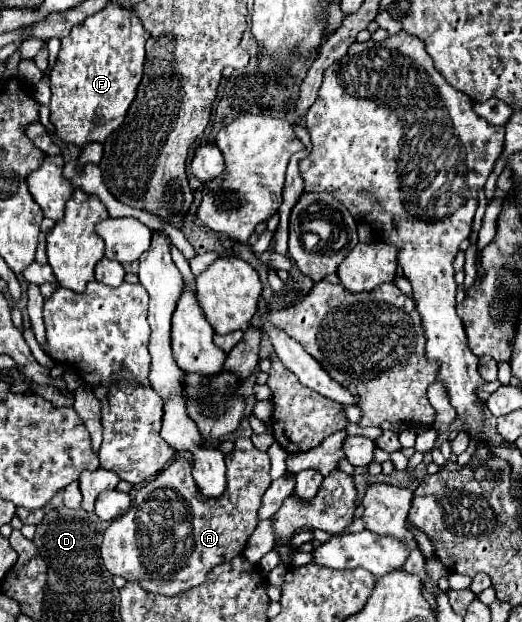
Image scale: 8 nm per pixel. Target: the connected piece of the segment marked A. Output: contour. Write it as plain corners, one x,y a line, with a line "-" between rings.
238,436
234,450
224,460
226,494
222,498
206,498
198,490
192,478
192,464
186,458
174,458
166,470
144,484
130,510
112,520
104,532
100,552
108,572
128,582
138,582
148,592
174,596
202,584
214,566
240,556
260,522
258,508
272,482
270,458
250,438

